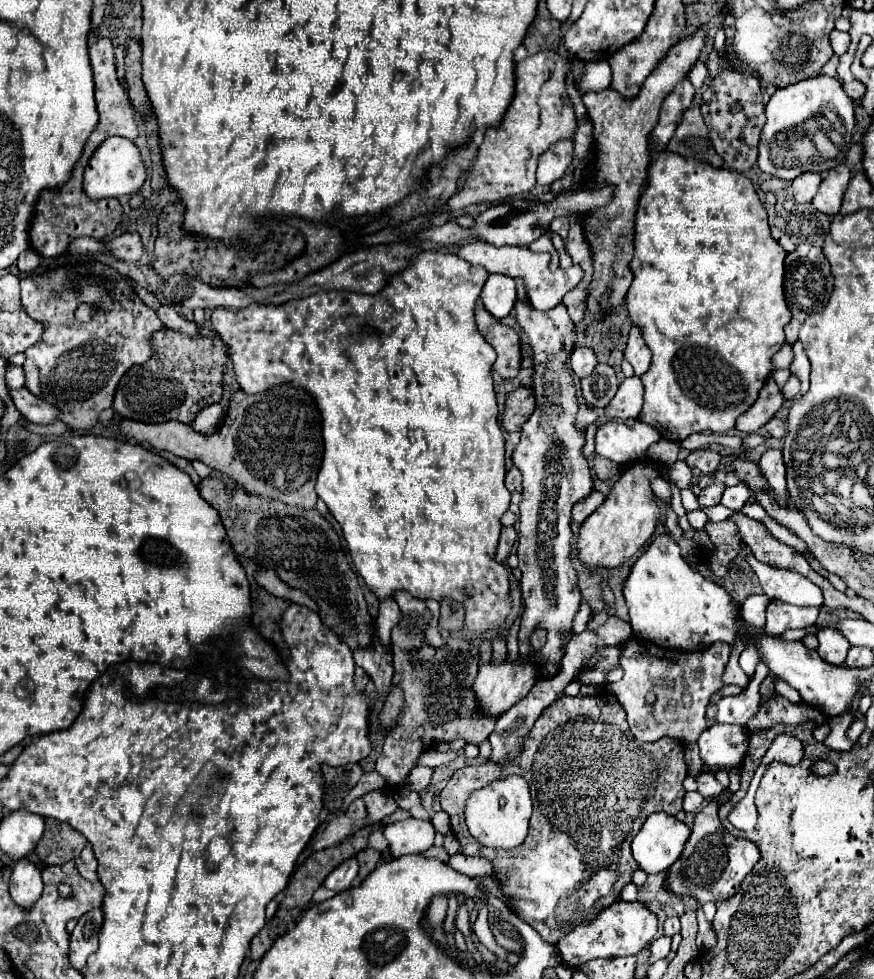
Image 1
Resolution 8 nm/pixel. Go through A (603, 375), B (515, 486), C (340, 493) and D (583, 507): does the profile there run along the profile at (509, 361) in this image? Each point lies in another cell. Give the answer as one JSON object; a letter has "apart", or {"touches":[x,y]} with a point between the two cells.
{"A":"apart","B":"apart","C":{"touches":[484,337]},"D":"apart"}

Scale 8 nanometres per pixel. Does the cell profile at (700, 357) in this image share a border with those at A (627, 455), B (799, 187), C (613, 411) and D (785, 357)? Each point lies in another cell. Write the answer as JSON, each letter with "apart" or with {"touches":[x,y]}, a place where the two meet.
{"A":{"touches":[650,426]},"B":"apart","C":{"touches":[643,396]},"D":{"touches":[773,356]}}

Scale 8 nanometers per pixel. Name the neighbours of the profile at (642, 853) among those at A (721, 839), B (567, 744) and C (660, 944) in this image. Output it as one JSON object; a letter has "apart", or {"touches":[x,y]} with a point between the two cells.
{"A":{"touches":[681,852]},"B":{"touches":[639,830]},"C":"apart"}

